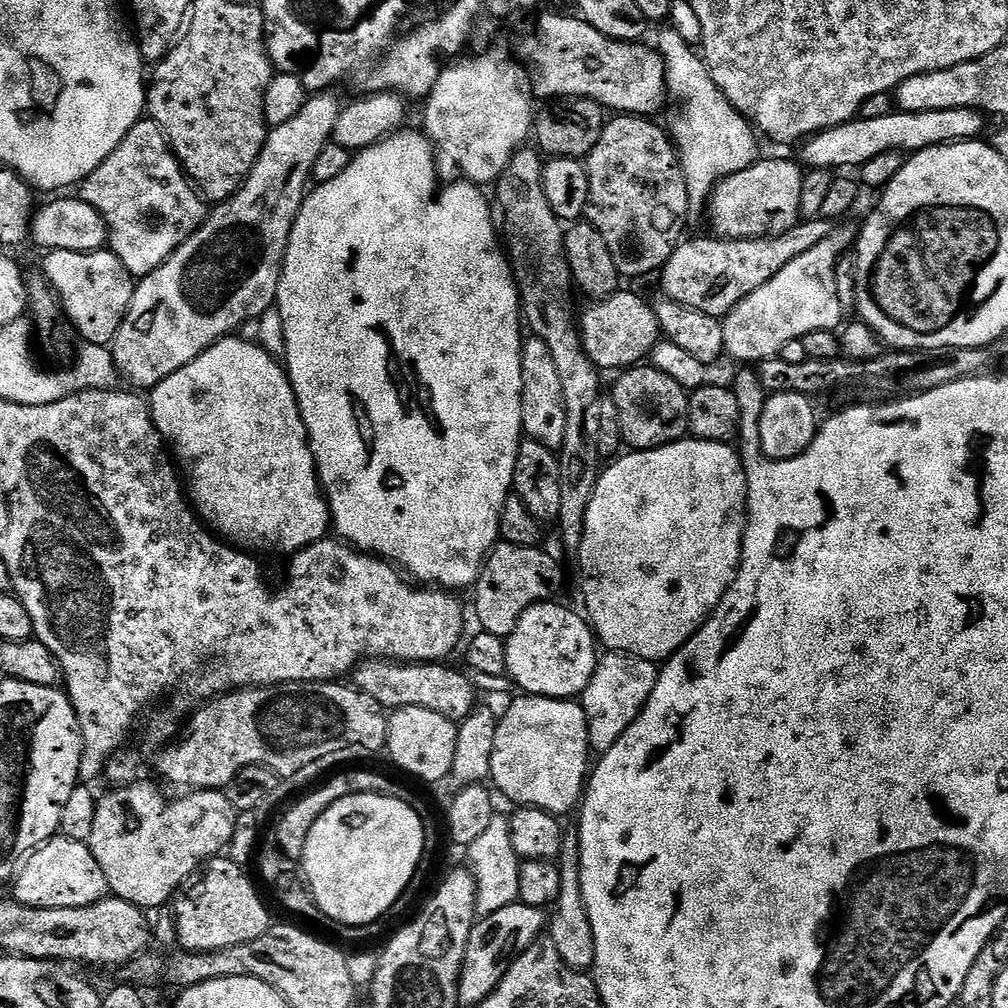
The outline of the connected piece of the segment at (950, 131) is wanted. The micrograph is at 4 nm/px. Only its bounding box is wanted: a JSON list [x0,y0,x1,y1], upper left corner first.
[799,108,985,169]

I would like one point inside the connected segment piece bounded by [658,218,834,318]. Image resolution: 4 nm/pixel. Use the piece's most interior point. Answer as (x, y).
(713, 275)

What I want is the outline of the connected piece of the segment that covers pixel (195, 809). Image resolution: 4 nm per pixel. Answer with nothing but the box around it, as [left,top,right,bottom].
[87,782,236,910]

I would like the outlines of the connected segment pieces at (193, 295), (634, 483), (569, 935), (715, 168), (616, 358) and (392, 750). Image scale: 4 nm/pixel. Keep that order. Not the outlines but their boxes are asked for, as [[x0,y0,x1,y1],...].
[[110,91,342,390],[578,438,748,662],[546,835,596,972],[658,29,757,217],[579,290,662,370],[387,706,457,784]]

